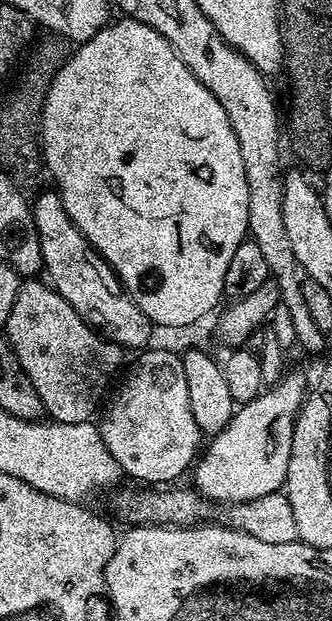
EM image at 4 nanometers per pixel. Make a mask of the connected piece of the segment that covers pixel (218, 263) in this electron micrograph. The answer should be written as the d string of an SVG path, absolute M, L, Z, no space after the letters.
M114 19L103 30L99 30L95 38L84 41L78 47L81 49L78 52L76 49L69 61L55 74L41 108L41 155L48 175L50 172L57 183L54 184L55 190L61 195L63 210L67 210L71 222L79 226L94 250L113 267L113 273L121 279L125 291L139 306L139 310L143 310L143 314L147 314L147 318L158 329L185 328L188 324L203 319L213 307L216 309L222 303L227 266L249 231L247 174L243 174L243 158L239 155L235 130L231 130L227 110L219 106L215 94L211 94L211 90L207 90L207 86L203 86L203 82L199 82L199 78L191 74L191 70L187 70L187 66L181 61L179 54L175 54L167 38L163 38L163 34L138 20L120 19Z

